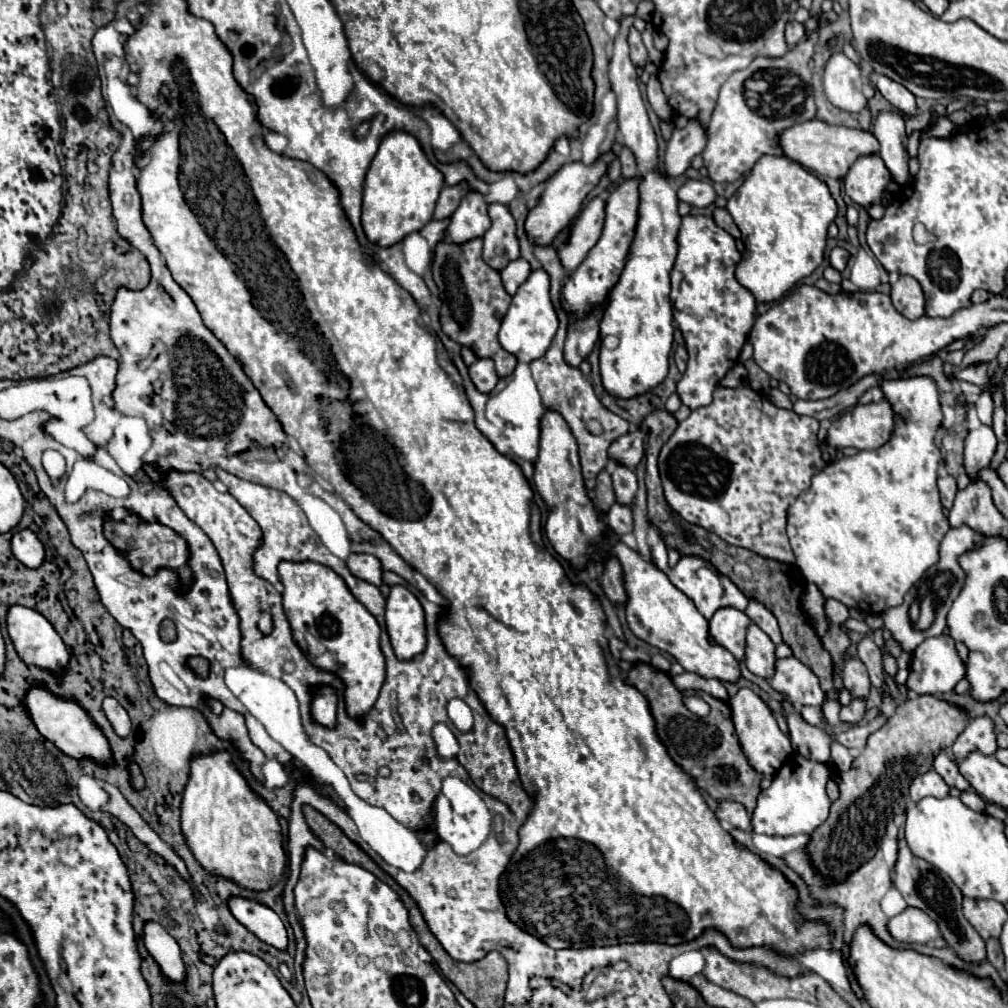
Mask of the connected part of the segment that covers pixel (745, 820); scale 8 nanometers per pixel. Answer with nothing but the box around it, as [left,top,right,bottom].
[715,801,751,831]

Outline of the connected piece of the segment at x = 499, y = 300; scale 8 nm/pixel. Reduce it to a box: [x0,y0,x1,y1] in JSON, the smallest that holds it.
[433,239,517,377]

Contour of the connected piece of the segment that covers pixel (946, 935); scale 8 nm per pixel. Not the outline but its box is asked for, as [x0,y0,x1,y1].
[895,841,987,963]

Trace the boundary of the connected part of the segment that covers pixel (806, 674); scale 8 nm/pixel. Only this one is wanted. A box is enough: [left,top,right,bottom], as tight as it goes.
[767,657,825,705]

